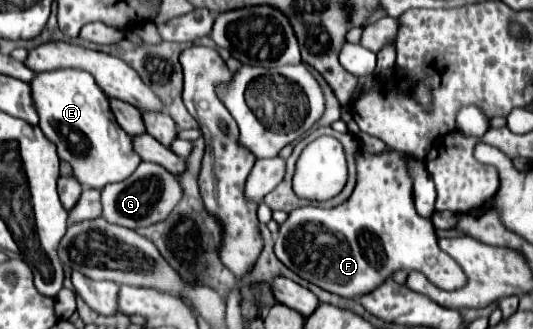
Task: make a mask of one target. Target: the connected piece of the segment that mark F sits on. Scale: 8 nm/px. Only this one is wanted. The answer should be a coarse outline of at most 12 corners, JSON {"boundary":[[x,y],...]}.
{"boundary":[[403,153],[357,155],[331,209],[279,225],[277,259],[361,297],[397,269],[465,285],[413,205]]}

